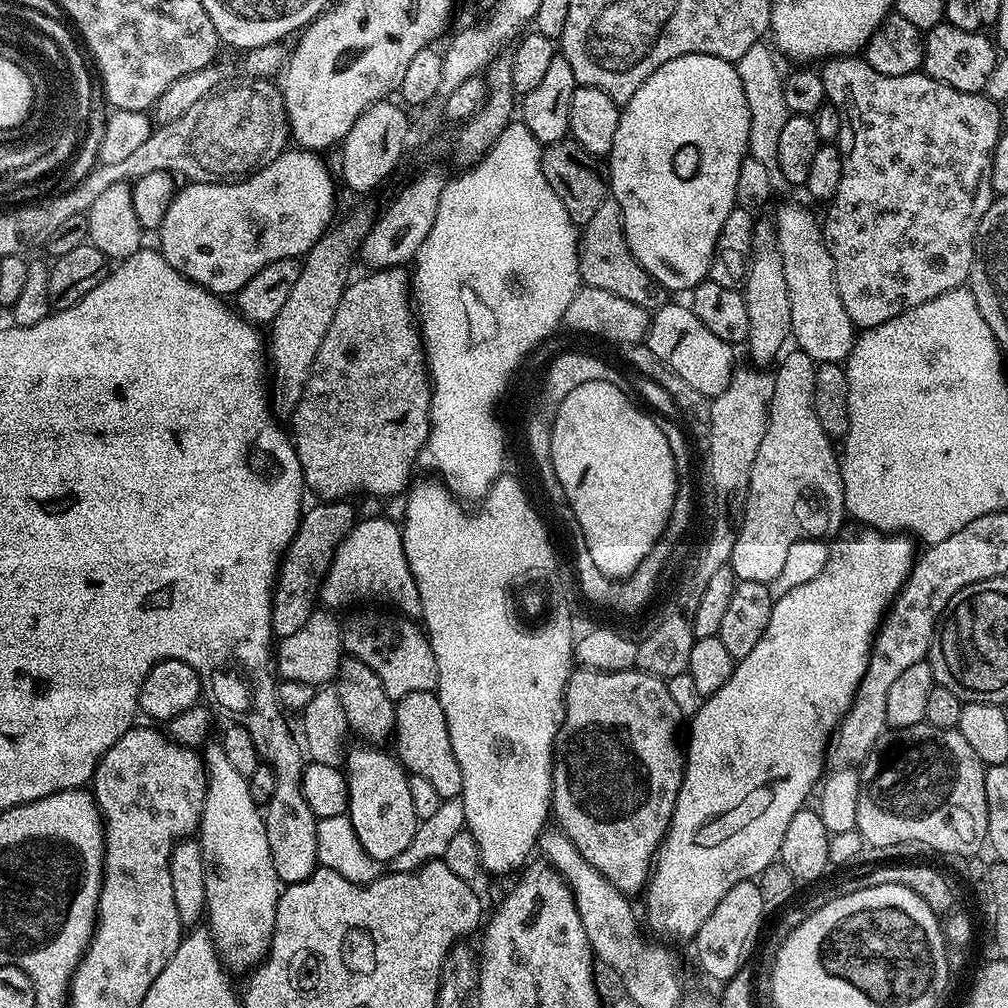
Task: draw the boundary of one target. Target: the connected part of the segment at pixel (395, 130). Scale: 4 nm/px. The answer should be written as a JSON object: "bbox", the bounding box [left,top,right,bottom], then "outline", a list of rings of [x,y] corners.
{"bbox":[338,99,410,192],"outline":[[[391,99],[386,100],[379,100],[377,104],[371,104],[365,112],[359,116],[359,118],[356,119],[354,122],[354,126],[350,126],[350,130],[346,134],[346,138],[344,141],[339,145],[338,151],[340,151],[340,176],[339,179],[342,181],[344,179],[344,184],[346,187],[349,188],[352,192],[372,192],[375,190],[376,187],[379,186],[380,183],[383,182],[384,179],[387,178],[388,175],[391,174],[392,171],[395,170],[396,167],[400,164],[400,159],[404,156],[404,148],[406,149],[406,145],[408,144],[408,125],[410,123],[410,117],[407,116],[406,113],[403,112],[405,109],[401,107],[399,103],[392,104],[393,101]]]}

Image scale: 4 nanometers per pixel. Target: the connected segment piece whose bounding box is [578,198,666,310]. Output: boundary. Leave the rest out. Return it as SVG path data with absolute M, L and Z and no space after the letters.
M611 198L604 200L598 211L590 217L590 222L582 225L578 236L580 246L580 279L589 288L610 290L610 294L618 294L618 298L626 298L626 302L634 302L634 306L642 306L655 310L666 302L665 289L656 283L654 277L634 258L624 233L624 215L618 202Z

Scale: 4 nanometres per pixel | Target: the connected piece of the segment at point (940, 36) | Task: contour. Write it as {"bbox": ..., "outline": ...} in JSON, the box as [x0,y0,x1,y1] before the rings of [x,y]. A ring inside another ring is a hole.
{"bbox":[924,22,998,93],"outline":[[[947,22],[934,26],[924,37],[924,75],[946,86],[954,86],[959,92],[983,93],[998,59],[995,43],[984,35],[983,31],[958,30],[958,26]]]}

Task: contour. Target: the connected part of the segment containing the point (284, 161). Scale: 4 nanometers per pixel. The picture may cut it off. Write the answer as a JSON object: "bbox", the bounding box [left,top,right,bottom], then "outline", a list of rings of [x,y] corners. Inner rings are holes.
{"bbox":[158,150,337,298],"outline":[[[285,150],[281,156],[274,158],[274,162],[270,162],[264,168],[258,169],[258,171],[252,173],[251,176],[237,179],[235,182],[221,182],[219,184],[185,183],[183,187],[177,191],[176,195],[172,197],[170,206],[166,210],[166,218],[162,218],[158,229],[158,235],[160,235],[158,251],[166,258],[166,262],[170,262],[170,266],[174,266],[174,270],[178,270],[182,273],[187,280],[193,280],[198,286],[202,286],[208,292],[216,293],[216,295],[221,298],[228,298],[246,286],[264,266],[269,266],[270,263],[278,262],[280,259],[296,260],[308,253],[309,250],[319,242],[333,223],[332,215],[336,212],[337,181],[334,179],[334,176],[334,181],[332,181],[332,176],[328,173],[327,166],[324,165],[323,159],[325,157],[323,155],[307,150],[292,151],[293,150]]]}

